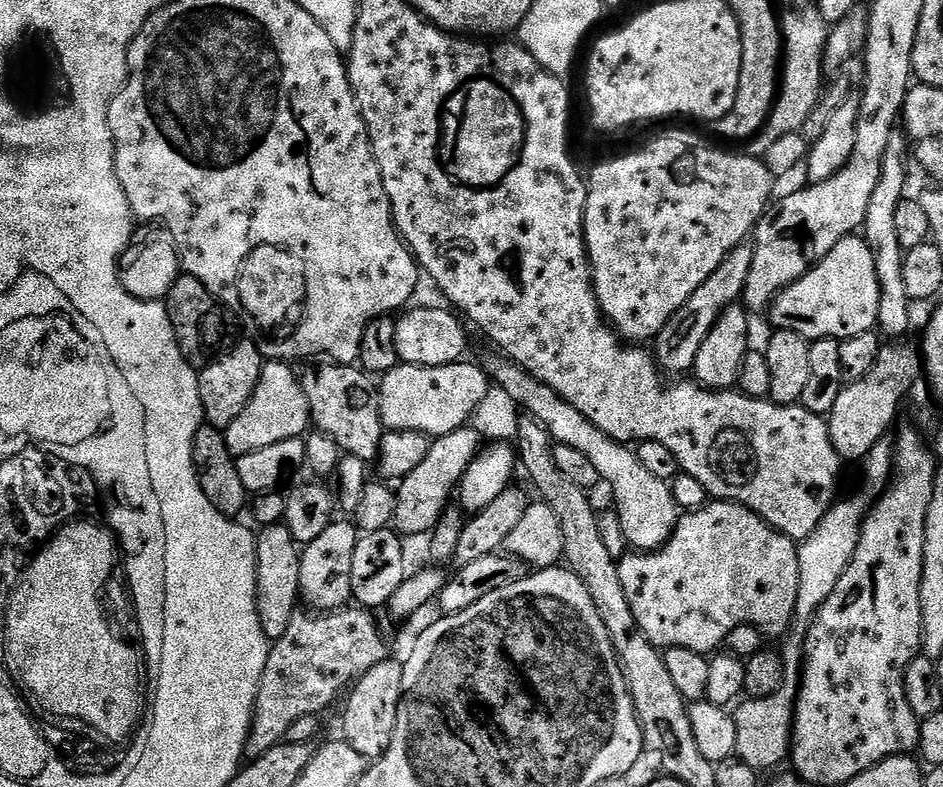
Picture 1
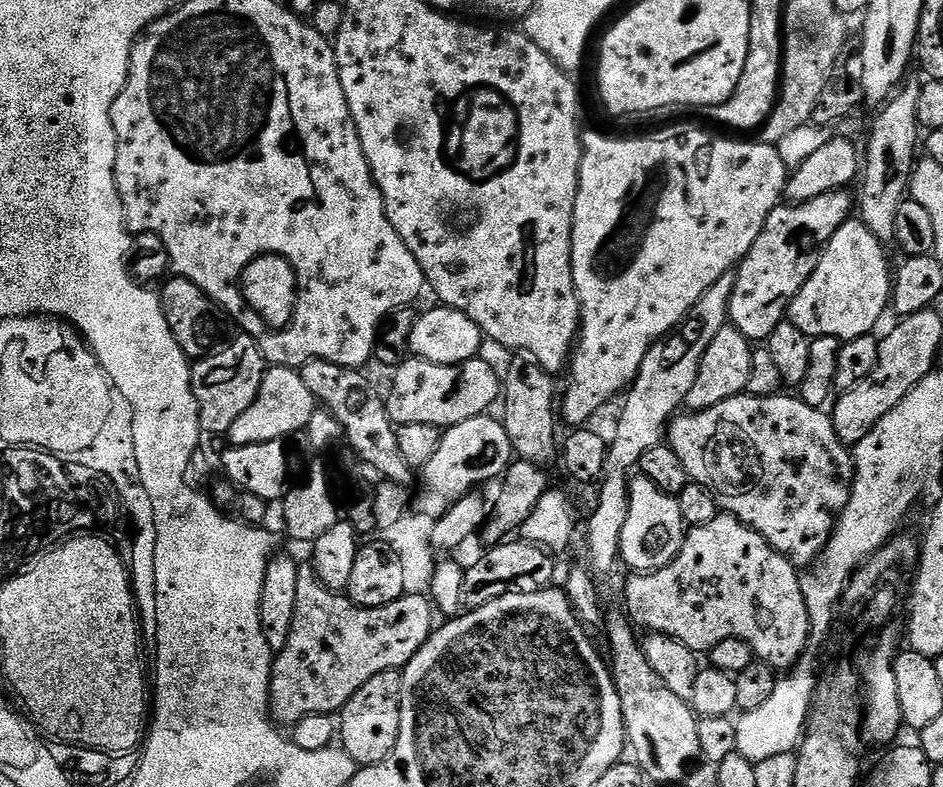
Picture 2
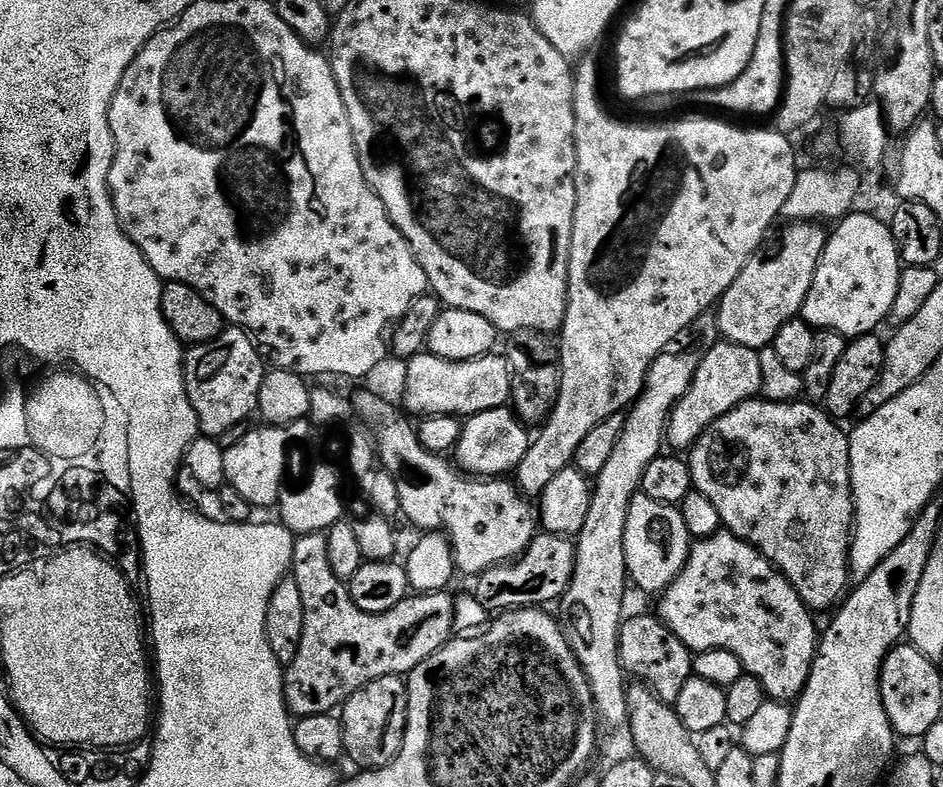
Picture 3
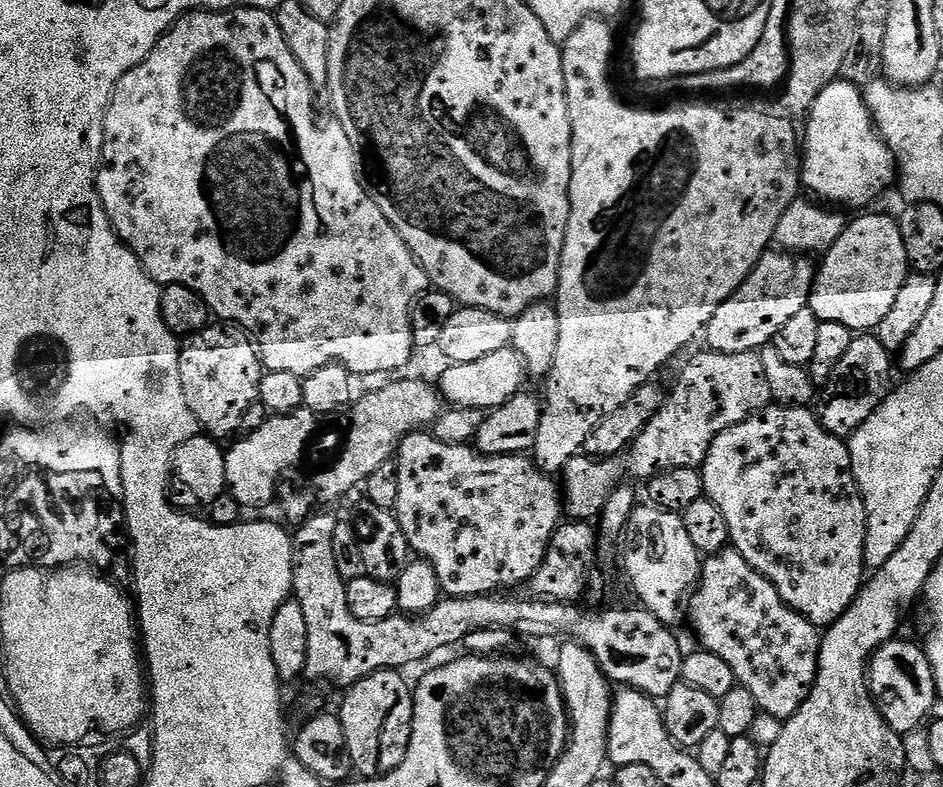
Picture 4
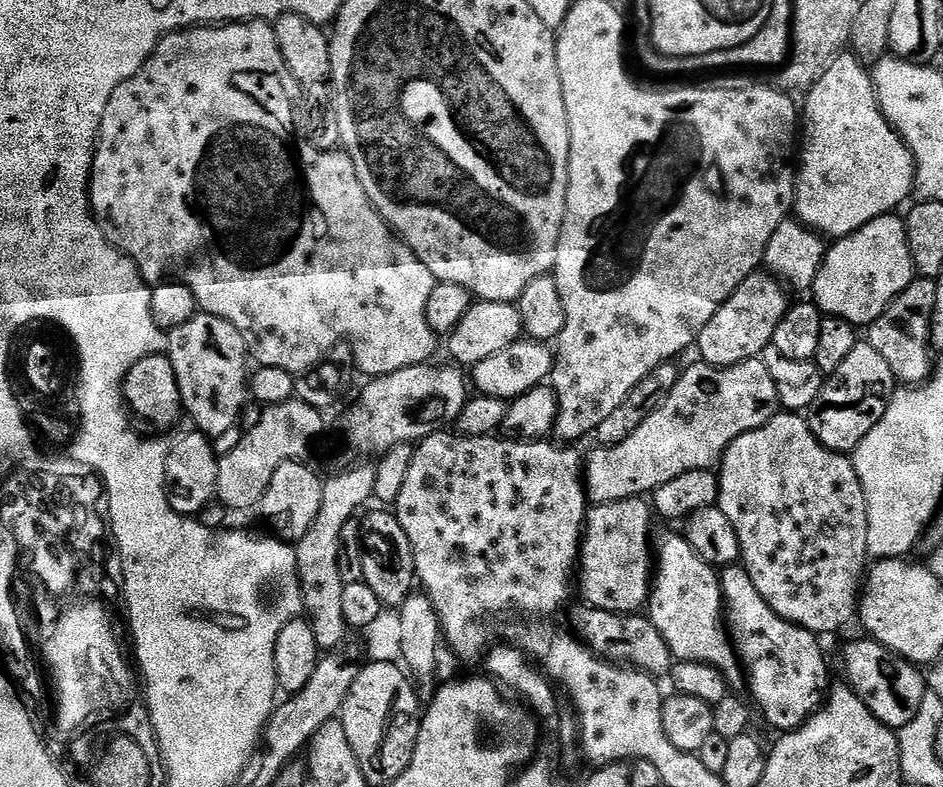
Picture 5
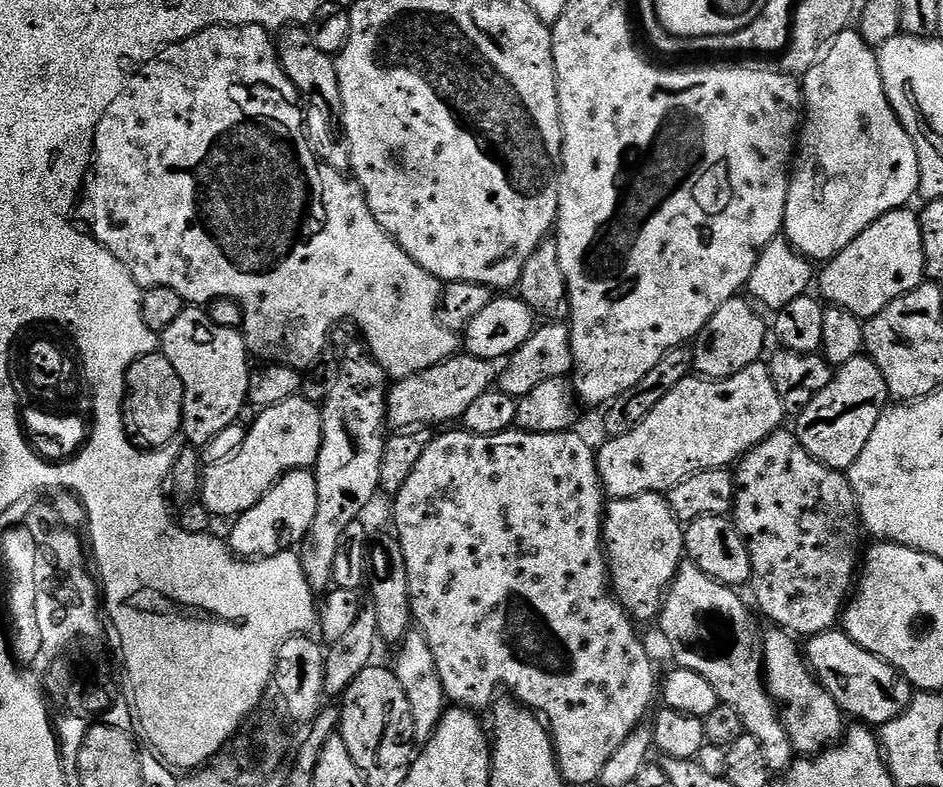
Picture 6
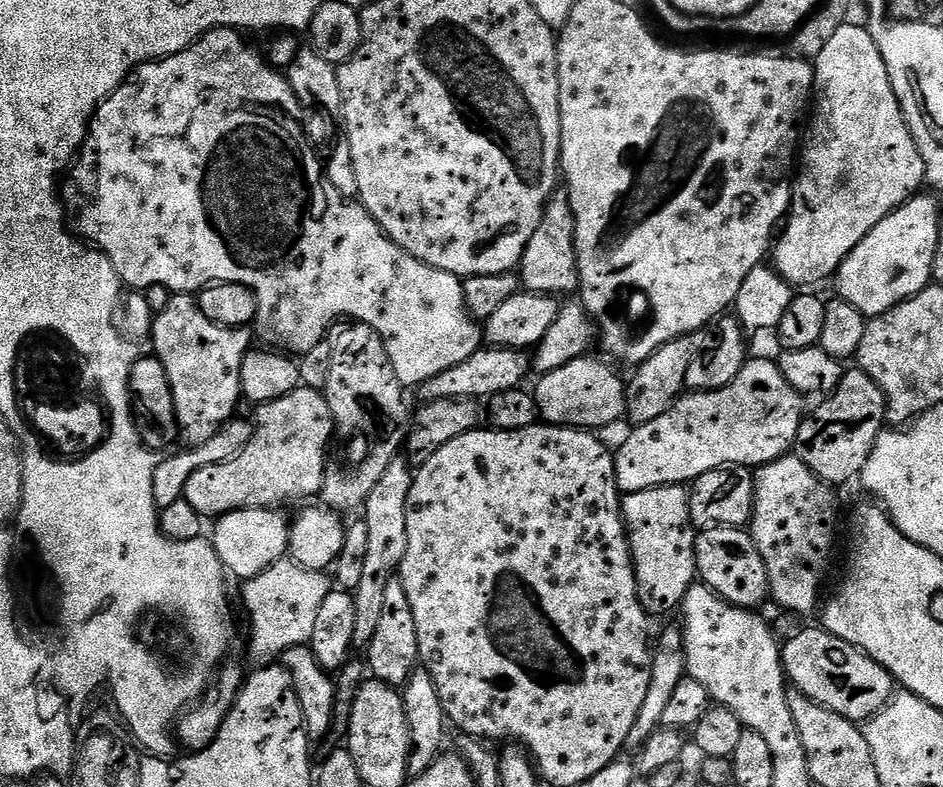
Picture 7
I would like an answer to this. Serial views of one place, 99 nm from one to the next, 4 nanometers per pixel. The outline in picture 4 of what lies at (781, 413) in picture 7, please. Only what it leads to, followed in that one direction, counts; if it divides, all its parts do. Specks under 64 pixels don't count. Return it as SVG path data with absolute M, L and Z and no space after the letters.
M703 350L688 365L684 368L684 373L676 380L676 385L673 388L670 388L670 391L667 393L664 405L662 410L658 414L654 414L654 418L650 418L650 422L642 430L642 434L638 434L638 438L635 442L632 443L632 447L628 449L627 452L618 455L612 456L609 460L598 460L595 456L590 456L587 454L581 454L570 458L570 462L566 462L562 473L562 479L564 479L564 484L562 480L562 504L566 509L567 515L568 512L573 521L576 522L592 522L599 517L600 513L603 512L606 502L610 498L610 494L615 492L617 488L621 487L625 483L624 480L628 475L632 475L634 479L641 480L641 482L647 482L659 472L665 472L671 468L700 468L704 463L706 454L710 450L710 446L714 442L714 438L718 438L718 434L722 434L722 430L726 430L730 426L734 426L738 422L748 419L749 416L753 414L759 414L764 411L765 408L769 407L773 403L772 395L770 394L770 382L766 382L766 369L762 366L762 358L760 357L759 352L743 352L742 354L722 354L721 352L714 352L711 350Z

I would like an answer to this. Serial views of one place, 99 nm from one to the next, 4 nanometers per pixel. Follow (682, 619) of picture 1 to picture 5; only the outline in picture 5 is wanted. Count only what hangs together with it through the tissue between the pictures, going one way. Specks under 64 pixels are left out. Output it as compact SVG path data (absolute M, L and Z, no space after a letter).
M742 566L725 567L723 569L723 571L721 571L719 573L719 577L720 577L720 589L722 590L722 594L724 595L724 612L726 613L726 628L727 628L727 631L730 633L730 639L732 641L732 646L733 646L733 648L736 649L736 654L737 654L737 657L742 665L743 671L746 673L746 684L747 684L747 680L748 680L748 688L750 691L752 691L753 697L751 696L751 699L754 701L754 704L755 704L754 699L756 699L757 705L755 704L755 707L758 709L758 712L759 712L758 707L760 707L760 712L762 715L764 715L765 722L768 723L770 727L777 728L777 730L778 730L777 733L783 734L785 732L792 732L796 728L801 728L802 725L804 725L806 723L806 721L809 720L809 718L812 717L813 714L815 714L815 712L820 711L820 709L826 699L826 693L829 691L829 688L830 688L830 683L828 684L828 664L826 661L824 661L823 650L820 649L821 637L819 635L817 635L817 633L811 632L810 630L806 630L805 628L799 628L797 626L797 624L791 624L790 622L786 622L786 618L782 618L778 614L774 614L774 610L770 610L770 606L766 602L766 598L762 598L762 594L758 594L758 590L754 590L754 582L750 582L750 574L746 574L746 570Z

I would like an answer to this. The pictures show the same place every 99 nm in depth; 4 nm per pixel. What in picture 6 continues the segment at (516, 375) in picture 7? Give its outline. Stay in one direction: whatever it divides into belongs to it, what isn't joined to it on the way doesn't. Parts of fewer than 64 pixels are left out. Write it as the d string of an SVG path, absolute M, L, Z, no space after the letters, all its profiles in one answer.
M457 354L451 360L444 360L438 366L430 366L417 376L407 376L404 380L395 381L388 389L388 422L396 430L420 430L416 428L436 428L448 426L451 420L459 421L470 410L473 402L478 402L484 392L494 384L493 365L486 360L475 360L467 354Z

